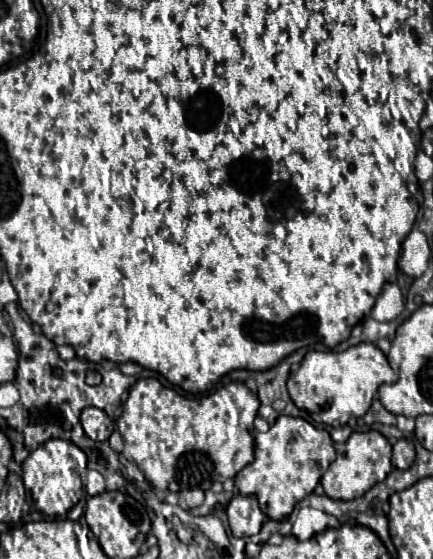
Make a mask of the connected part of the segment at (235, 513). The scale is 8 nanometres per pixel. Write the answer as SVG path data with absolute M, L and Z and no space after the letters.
M235 495L227 507L229 515L229 527L233 537L251 537L257 535L263 525L265 515L259 509L257 497L249 495Z

